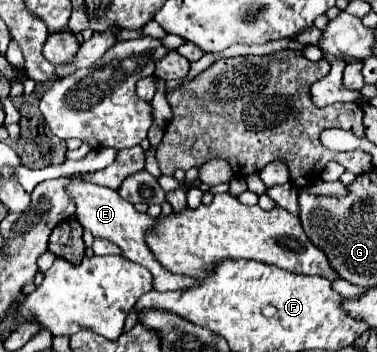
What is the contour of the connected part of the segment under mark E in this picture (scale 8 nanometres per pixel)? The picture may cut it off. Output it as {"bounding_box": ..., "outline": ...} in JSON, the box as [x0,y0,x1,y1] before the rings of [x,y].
{"bounding_box":[66,174,194,292],"outline":[[[72,174],[70,184],[66,186],[66,192],[68,192],[70,200],[76,204],[76,218],[82,224],[82,228],[92,232],[94,238],[102,238],[102,240],[108,240],[108,242],[116,244],[122,250],[124,258],[128,258],[132,262],[138,262],[140,266],[148,268],[154,276],[154,290],[166,292],[166,290],[182,290],[182,288],[194,286],[194,280],[190,276],[166,272],[156,262],[156,258],[152,258],[152,252],[148,252],[146,242],[144,242],[144,232],[154,224],[154,218],[150,218],[148,214],[140,214],[132,204],[122,200],[116,190],[102,188],[98,184],[86,182],[82,178],[82,174]]]}

